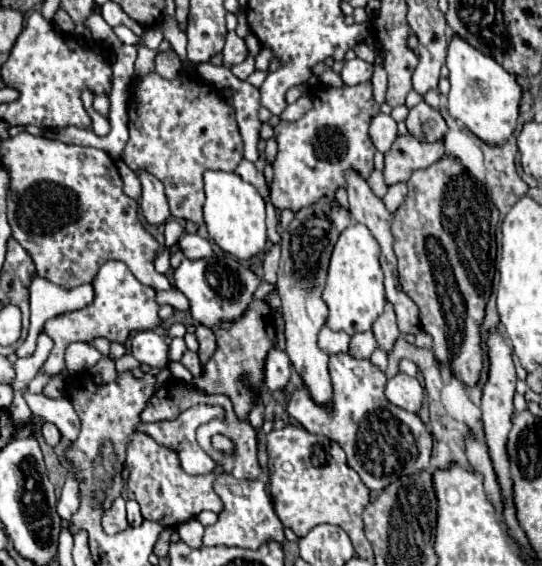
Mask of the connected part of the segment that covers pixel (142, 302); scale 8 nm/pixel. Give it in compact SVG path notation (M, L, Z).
M106 261L100 267L100 271L96 273L96 277L92 279L92 287L94 287L94 301L90 305L86 305L80 311L64 313L60 317L46 321L44 331L54 341L54 349L52 349L50 357L46 359L42 371L50 373L50 375L58 375L66 365L64 363L64 349L70 343L76 343L76 341L88 343L96 337L106 337L108 341L126 343L126 339L130 337L132 331L154 329L160 325L156 291L152 287L142 285L122 261Z

